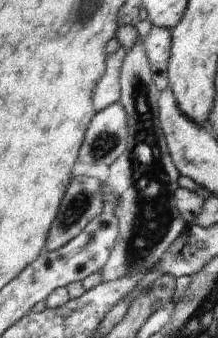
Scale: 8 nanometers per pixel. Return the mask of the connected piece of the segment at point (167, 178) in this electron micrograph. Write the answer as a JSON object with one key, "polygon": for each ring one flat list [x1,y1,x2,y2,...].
{"polygon":[[139,37,137,43,126,51,122,67,120,102,129,113,129,145,126,152,108,167,109,175,105,181,113,193,114,213,120,223,113,253,101,269,105,283,151,271,188,226,175,203,181,173,169,153,160,122,158,103,162,91,153,81,153,70,143,41,144,38]]}

